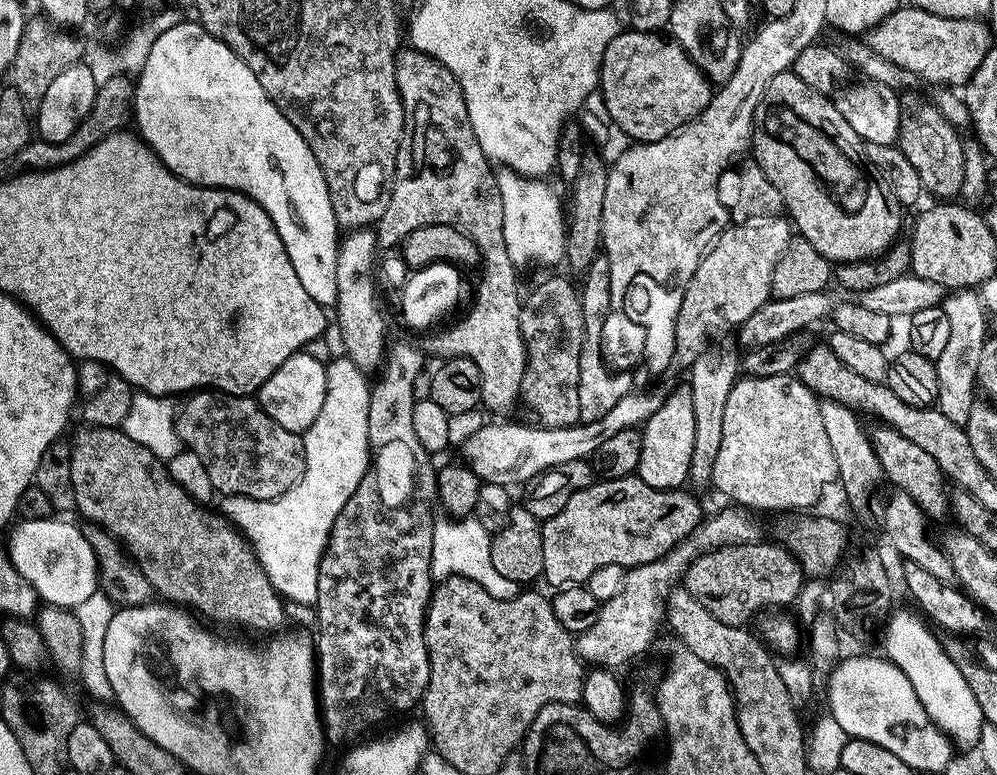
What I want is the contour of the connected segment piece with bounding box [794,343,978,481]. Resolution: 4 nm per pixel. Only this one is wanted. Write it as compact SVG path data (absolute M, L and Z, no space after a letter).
M827 343L810 349L806 354L804 352L799 357L794 372L817 397L841 403L857 414L865 412L868 416L877 416L874 418L879 423L896 428L919 449L932 454L949 481L956 476L956 464L978 463L978 454L974 454L974 446L970 446L970 438L963 427L946 418L936 406L919 408L910 406L910 402L902 402L902 398L898 398L898 394L890 390L887 382L867 380L862 378L862 374L854 374L854 370L850 370L850 366L846 366L844 360L838 358L838 354L834 354Z

